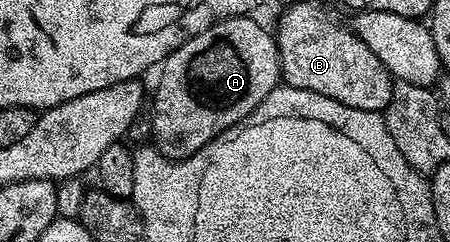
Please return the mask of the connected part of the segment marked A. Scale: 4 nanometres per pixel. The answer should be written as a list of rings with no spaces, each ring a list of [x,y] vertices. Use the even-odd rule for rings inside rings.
[[[254,16],[226,17],[213,27],[190,37],[183,45],[178,45],[158,70],[159,82],[155,85],[155,98],[150,98],[151,133],[155,136],[154,148],[169,161],[184,161],[201,147],[205,147],[217,135],[245,119],[261,102],[273,92],[281,81],[279,67],[279,47],[271,37],[255,22]]]

